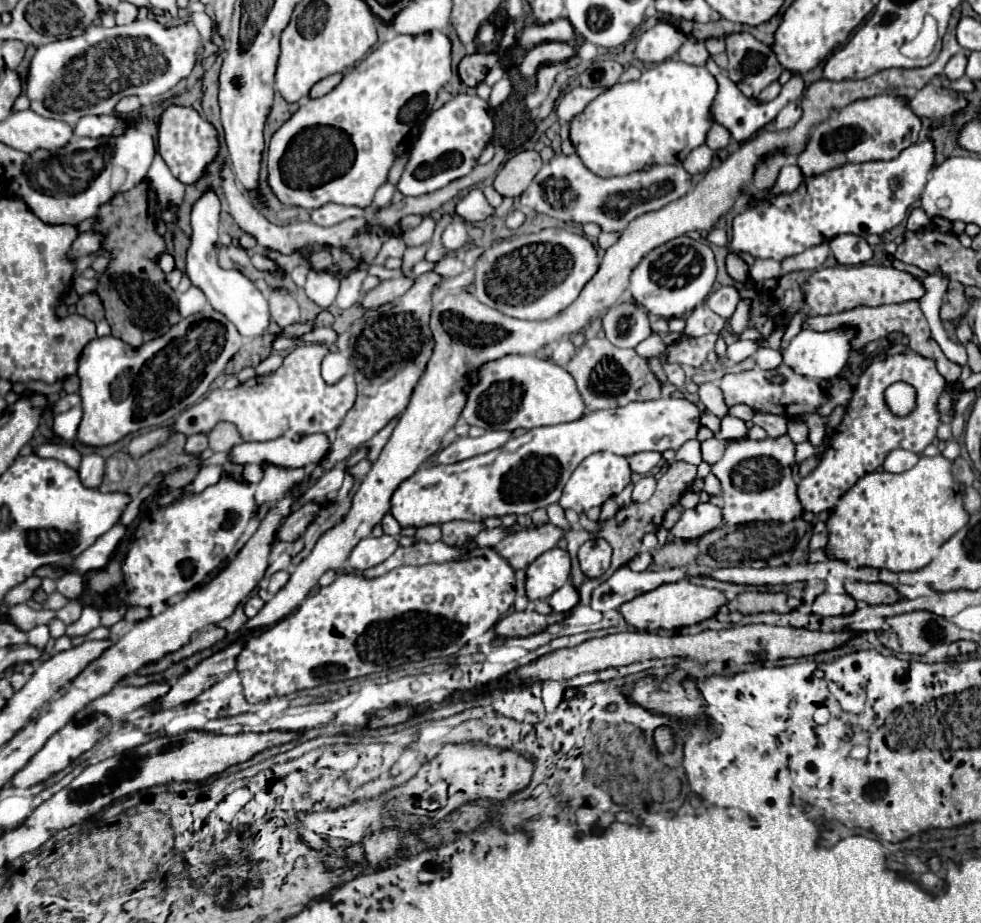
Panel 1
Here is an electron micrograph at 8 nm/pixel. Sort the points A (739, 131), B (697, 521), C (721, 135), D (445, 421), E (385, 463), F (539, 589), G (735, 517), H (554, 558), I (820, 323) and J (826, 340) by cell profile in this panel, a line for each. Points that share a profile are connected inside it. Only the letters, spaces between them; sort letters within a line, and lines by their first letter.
A
B
C
D E
F H
G
I
J

